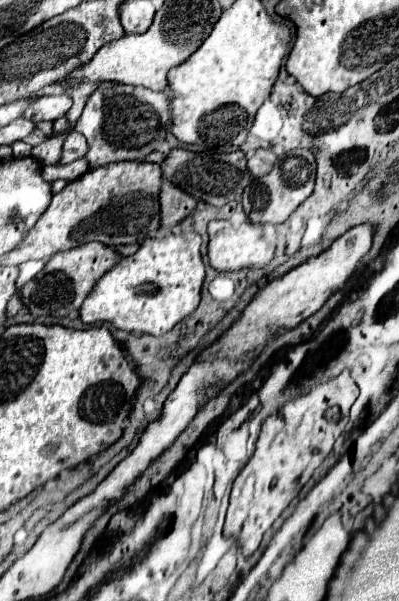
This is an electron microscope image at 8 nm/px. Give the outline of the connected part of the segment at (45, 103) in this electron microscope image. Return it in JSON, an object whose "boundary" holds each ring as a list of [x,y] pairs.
{"boundary":[[[62,94],[62,96],[44,96],[38,102],[34,102],[24,116],[28,120],[40,122],[40,120],[56,120],[60,116],[66,116],[66,112],[72,108],[72,98]]]}

